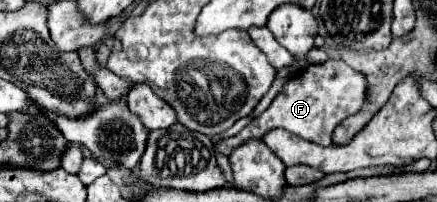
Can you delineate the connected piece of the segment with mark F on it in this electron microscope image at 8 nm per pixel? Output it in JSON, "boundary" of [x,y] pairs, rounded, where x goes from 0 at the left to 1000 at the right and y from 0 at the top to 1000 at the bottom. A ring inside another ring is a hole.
{"boundary":[[[748,297],[744,317],[703,327],[698,347],[680,356],[657,396],[657,416],[643,436],[620,525],[597,574],[574,594],[574,614],[561,624],[542,673],[492,713],[492,752],[524,772],[538,723],[551,723],[574,683],[602,693],[602,663],[611,663],[611,644],[625,634],[652,634],[730,723],[753,723],[762,634],[831,525],[835,455],[840,455],[835,376],[799,337],[785,297]]]}

